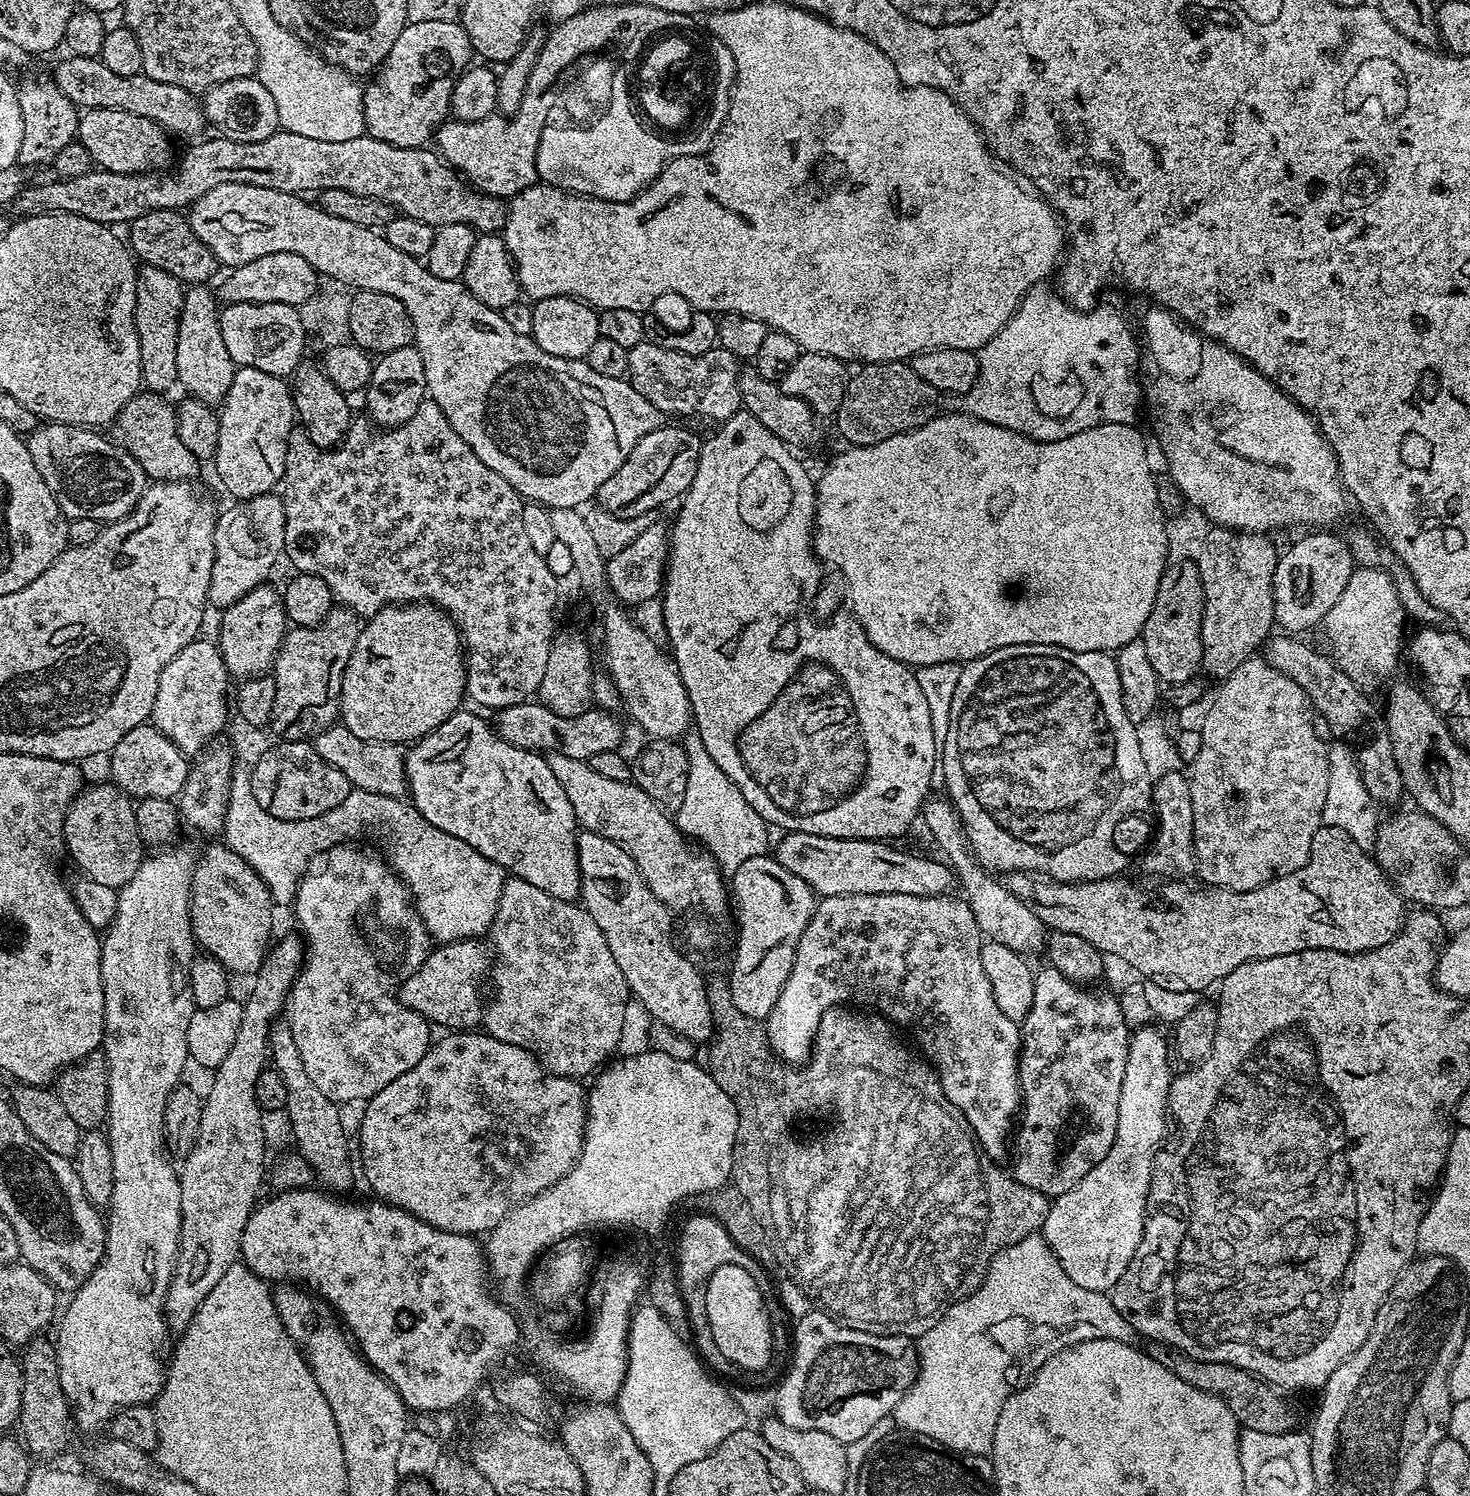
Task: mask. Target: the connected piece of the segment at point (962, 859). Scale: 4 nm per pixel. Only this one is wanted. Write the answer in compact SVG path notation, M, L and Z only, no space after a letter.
M947 798L925 800L922 809L922 824L928 827L930 835L936 839L936 844L941 848L943 859L950 865L958 888L962 891L963 899L967 900L970 910L974 910L974 922L978 922L981 937L1002 942L1002 946L1010 946L1010 950L1021 954L1036 952L1045 947L1046 929L1044 923L1034 914L1034 910L1022 898L1014 898L1010 890L995 875L989 874L981 868L976 856L972 852L972 843L960 821L958 810Z

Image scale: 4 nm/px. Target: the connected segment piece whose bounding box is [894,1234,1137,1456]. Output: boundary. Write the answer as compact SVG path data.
M1043 1235L1027 1236L1022 1242L1005 1244L990 1262L978 1290L947 1308L938 1323L919 1337L916 1381L898 1402L894 1413L896 1428L926 1434L926 1438L934 1438L951 1452L963 1452L965 1456L991 1453L994 1426L998 1426L1002 1406L1032 1381L1036 1371L1049 1358L1078 1342L1117 1340L1130 1344L1136 1335L1134 1326L1118 1314L1108 1292L1085 1290L1070 1279Z

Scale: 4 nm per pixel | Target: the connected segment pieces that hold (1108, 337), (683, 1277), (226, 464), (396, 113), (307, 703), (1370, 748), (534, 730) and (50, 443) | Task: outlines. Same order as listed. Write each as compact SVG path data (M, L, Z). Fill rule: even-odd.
M1048 282L1036 284L1024 295L1020 305L1016 307L1016 313L1008 319L1006 326L1002 326L1002 330L998 330L998 334L994 334L994 338L990 338L990 342L986 342L986 346L979 349L980 365L974 386L970 386L970 390L966 393L956 394L945 399L942 404L944 412L965 412L967 416L973 416L986 422L994 422L994 426L1014 430L1018 434L1029 436L1031 440L1061 440L1062 438L1070 438L1070 434L1082 434L1082 430L1090 430L1103 424L1135 425L1137 423L1136 411L1141 411L1142 408L1142 384L1141 381L1136 381L1137 337L1136 340L1132 337L1132 332L1128 329L1127 322L1120 317L1118 309L1103 308L1103 306L1097 306L1091 310L1071 308L1059 291L1053 285L1051 288L1050 285L1051 283Z
M692 1214L692 1217L684 1224L680 1232L680 1241L674 1249L676 1263L677 1286L680 1288L681 1296L685 1300L686 1310L689 1314L689 1326L691 1328L691 1339L694 1341L694 1348L702 1357L705 1365L717 1373L733 1371L732 1364L718 1350L714 1343L714 1334L710 1334L710 1318L706 1315L706 1286L710 1274L718 1270L718 1266L733 1264L742 1266L750 1275L759 1277L762 1269L760 1263L749 1252L744 1252L736 1245L734 1238L726 1234L726 1230L712 1216L703 1214ZM720 1371L720 1372L719 1372Z
M237 367L234 382L219 405L220 429L218 430L218 450L214 457L216 472L224 483L226 491L237 501L249 500L255 496L266 496L272 488L284 479L286 466L286 446L298 417L289 381L282 376L266 374L266 370Z
M456 20L409 22L402 30L402 34L398 34L394 46L390 46L390 54L386 54L386 58L364 88L365 133L382 142L390 142L394 146L425 147L435 137L440 125L449 119L456 77L464 73L465 68L469 67L473 60L472 43L463 24Z
M336 606L318 626L292 626L285 631L274 665L276 689L270 725L280 740L311 741L317 732L337 723L342 674L346 670L346 662L350 662L350 654L354 654L354 642L358 642L361 627L361 617L349 608Z
M1276 634L1267 641L1262 656L1270 666L1274 666L1274 670L1278 670L1278 674L1286 674L1290 682L1298 682L1298 686L1302 686L1319 719L1324 719L1332 727L1336 738L1343 738L1354 746L1356 760L1360 764L1360 777L1377 805L1392 804L1399 796L1405 795L1402 774L1398 770L1398 762L1394 762L1394 746L1383 711L1368 701L1367 694L1360 689L1361 685L1350 679L1331 655L1324 653L1323 656L1318 649L1311 648L1304 638Z
M525 702L499 709L495 713L494 727L498 736L527 752L557 752L588 761L594 758L594 754L614 752L621 747L619 744L624 740L624 728L619 718L612 715L616 714L593 706L586 714L566 718L562 714L554 714L554 710L539 702Z
M41 423L33 432L27 433L26 443L42 482L50 486L58 506L68 520L74 518L94 518L101 522L120 520L132 512L132 507L140 501L146 487L146 477L142 466L119 443L99 436L99 431L79 424Z

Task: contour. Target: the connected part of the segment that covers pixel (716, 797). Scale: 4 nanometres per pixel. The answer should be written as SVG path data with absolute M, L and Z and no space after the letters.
M689 735L687 740L689 777L686 778L682 806L674 814L675 822L685 836L695 838L711 852L721 872L734 873L748 859L758 858L769 851L769 825L758 814L758 810L754 810L754 806L750 806L750 802L742 798L742 790L738 790L738 786L734 786L734 782L730 782L730 778L722 774L718 762L714 762L714 758L706 754L706 746L700 735Z

